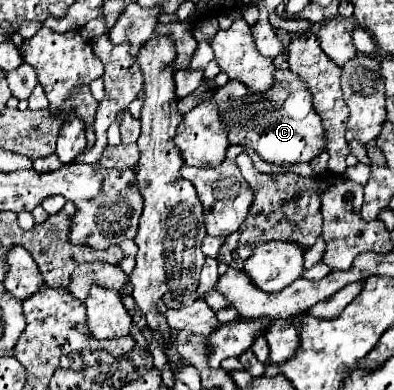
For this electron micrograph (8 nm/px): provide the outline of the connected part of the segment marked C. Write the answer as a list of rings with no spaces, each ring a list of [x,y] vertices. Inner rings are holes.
[[[276,69],[276,85],[264,93],[254,93],[246,85],[230,81],[214,93],[212,101],[220,105],[220,115],[224,125],[228,125],[230,141],[254,149],[264,161],[304,163],[326,149],[322,119],[314,111],[310,93],[296,73]]]

